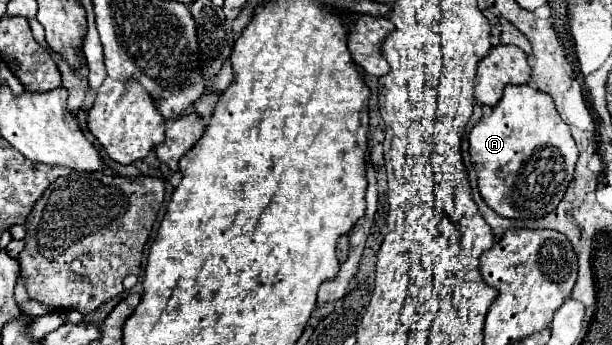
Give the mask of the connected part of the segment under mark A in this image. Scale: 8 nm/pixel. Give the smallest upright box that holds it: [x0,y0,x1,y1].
[469,84,579,218]

